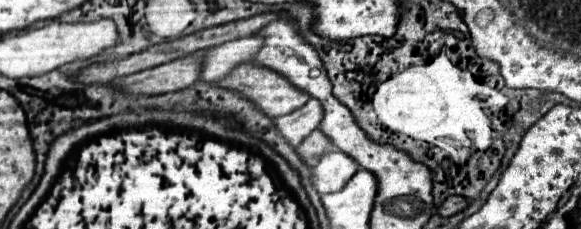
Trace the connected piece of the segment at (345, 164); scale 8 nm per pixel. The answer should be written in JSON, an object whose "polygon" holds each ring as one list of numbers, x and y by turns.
{"polygon":[[332,150,324,154,318,162,318,166,312,168,314,172,314,184,320,194,330,194,338,192,346,186,346,182,358,172,358,162,350,160,344,152]]}

